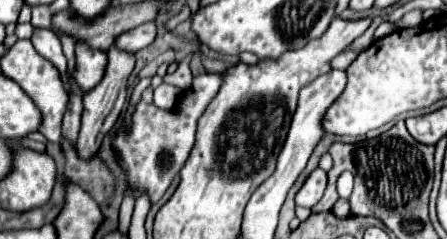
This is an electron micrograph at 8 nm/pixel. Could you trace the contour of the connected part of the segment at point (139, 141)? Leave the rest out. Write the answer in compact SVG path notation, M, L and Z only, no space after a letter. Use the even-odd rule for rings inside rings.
M204 73L204 75L196 75L194 83L190 89L186 89L178 101L178 105L172 111L164 111L158 109L152 103L140 103L134 111L134 121L132 121L132 131L126 135L124 129L120 129L118 137L114 139L114 147L120 155L120 161L127 174L127 188L134 185L136 197L148 189L150 193L150 201L156 203L164 191L168 189L168 185L172 183L172 179L178 175L178 171L182 169L182 163L186 161L192 145L194 145L194 135L196 135L196 127L198 127L198 119L202 117L202 113L206 111L208 103L214 99L214 95L218 93L220 87L220 75L216 73Z

